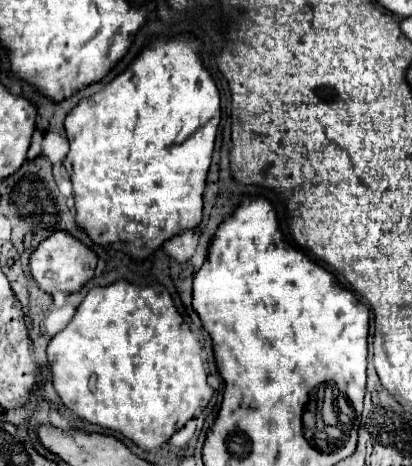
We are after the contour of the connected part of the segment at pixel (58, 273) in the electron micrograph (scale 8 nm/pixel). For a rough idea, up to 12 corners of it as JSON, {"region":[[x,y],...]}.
{"region":[[66,232],[32,252],[30,274],[44,292],[78,292],[96,254]]}

